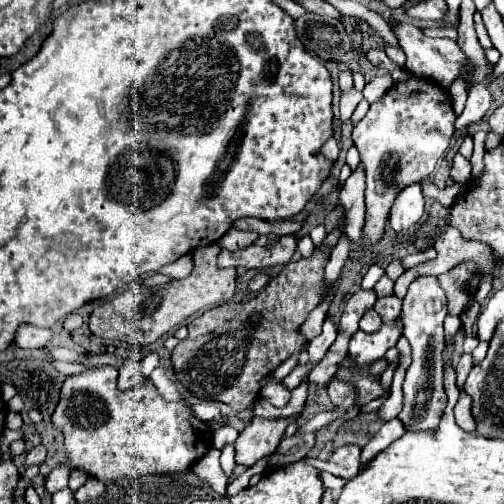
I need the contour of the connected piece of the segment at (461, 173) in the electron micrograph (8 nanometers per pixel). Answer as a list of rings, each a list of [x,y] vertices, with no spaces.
[[[456,153],[454,161],[452,161],[452,171],[450,171],[452,179],[454,179],[456,183],[464,183],[464,185],[466,185],[466,183],[470,183],[470,171],[472,171],[470,161],[464,159],[460,153]]]

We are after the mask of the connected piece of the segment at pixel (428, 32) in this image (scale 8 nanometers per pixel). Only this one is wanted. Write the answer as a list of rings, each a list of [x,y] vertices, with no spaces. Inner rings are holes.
[[[422,28],[423,34],[432,38],[449,38],[457,41],[457,30],[453,28]]]

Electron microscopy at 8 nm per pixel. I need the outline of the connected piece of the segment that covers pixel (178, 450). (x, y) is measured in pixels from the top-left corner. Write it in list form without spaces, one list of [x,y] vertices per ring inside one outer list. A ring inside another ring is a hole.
[[[96,367],[92,371],[68,377],[64,381],[62,397],[52,415],[52,421],[54,427],[58,427],[64,433],[66,461],[64,465],[54,467],[46,477],[44,485],[48,493],[56,493],[64,489],[68,485],[68,477],[72,469],[84,471],[104,483],[116,483],[120,479],[128,479],[132,484],[139,485],[139,479],[144,475],[176,477],[186,473],[212,447],[212,429],[208,427],[208,423],[202,421],[202,433],[200,433],[200,421],[194,417],[192,405],[188,401],[166,401],[150,379],[144,381],[138,389],[120,391],[116,387],[116,379],[118,379],[118,371],[114,367]]]

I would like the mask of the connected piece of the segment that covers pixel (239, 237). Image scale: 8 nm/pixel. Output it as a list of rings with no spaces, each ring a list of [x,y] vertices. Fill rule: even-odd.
[[[230,229],[224,237],[220,237],[216,243],[222,247],[222,249],[228,249],[228,251],[240,251],[240,249],[246,249],[248,245],[252,245],[254,241],[258,239],[258,233],[252,233],[252,231],[240,231],[240,229]]]

